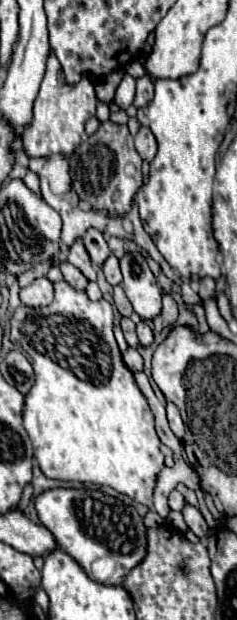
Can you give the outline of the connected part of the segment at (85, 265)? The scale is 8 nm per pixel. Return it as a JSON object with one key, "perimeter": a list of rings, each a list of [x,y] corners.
{"perimeter":[[[78,240],[76,244],[70,246],[70,256],[68,256],[68,262],[74,264],[90,282],[96,282],[96,270],[92,268],[92,262],[90,262],[90,256],[84,248],[84,244]]]}

